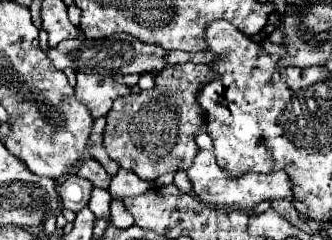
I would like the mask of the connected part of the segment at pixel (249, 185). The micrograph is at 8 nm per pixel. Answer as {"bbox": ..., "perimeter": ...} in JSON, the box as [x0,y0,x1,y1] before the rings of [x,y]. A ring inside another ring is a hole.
{"bbox":[187,151,293,211],"perimeter":[[[199,151],[193,165],[187,169],[187,177],[193,185],[195,195],[205,201],[211,207],[233,207],[233,209],[241,209],[241,211],[254,211],[261,201],[265,200],[280,200],[280,199],[293,199],[291,197],[291,185],[289,179],[283,171],[277,173],[267,173],[267,175],[259,175],[259,173],[247,173],[239,179],[231,179],[227,177],[217,161],[213,151]]]}

